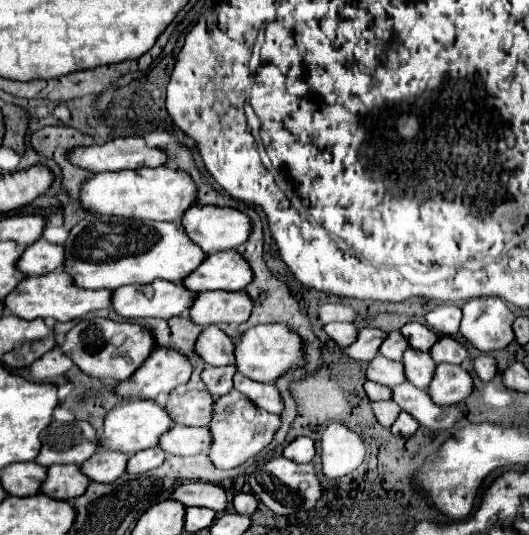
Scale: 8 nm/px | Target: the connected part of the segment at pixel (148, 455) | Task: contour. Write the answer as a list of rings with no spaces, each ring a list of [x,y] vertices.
[[[159,446],[147,448],[147,450],[143,450],[143,452],[135,452],[135,454],[129,458],[127,472],[129,472],[129,474],[143,474],[143,472],[149,472],[149,470],[157,468],[163,460],[165,460],[165,452],[163,452]]]

